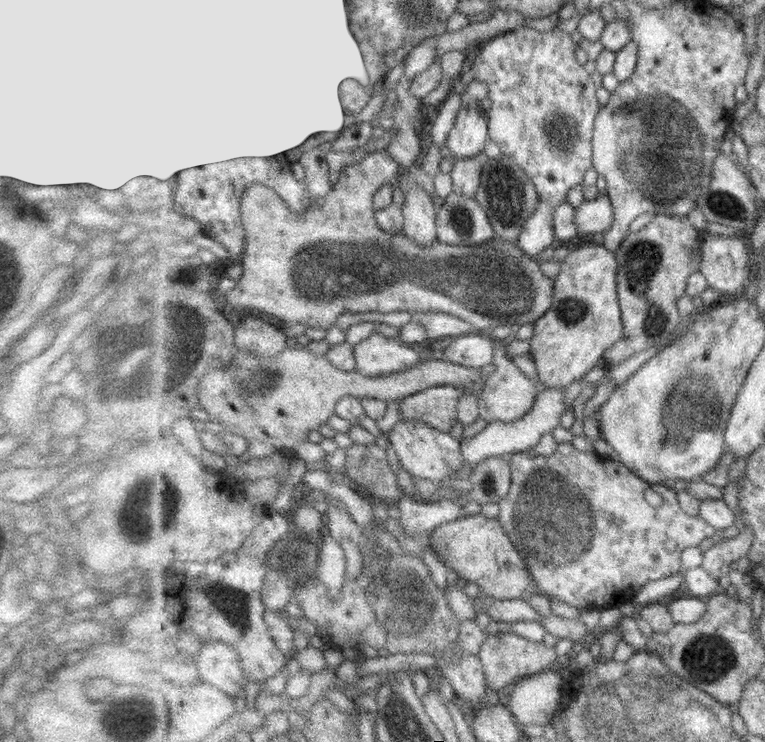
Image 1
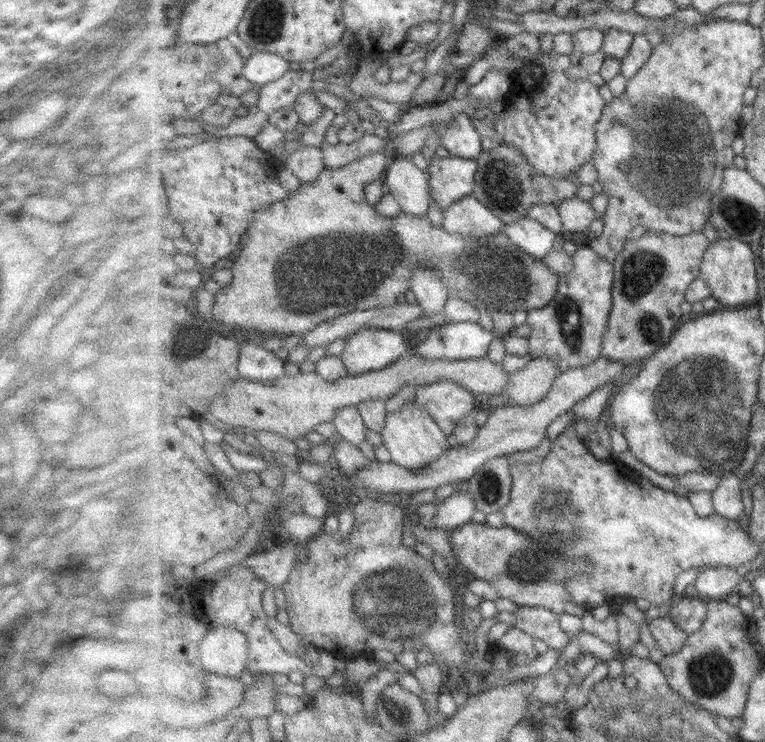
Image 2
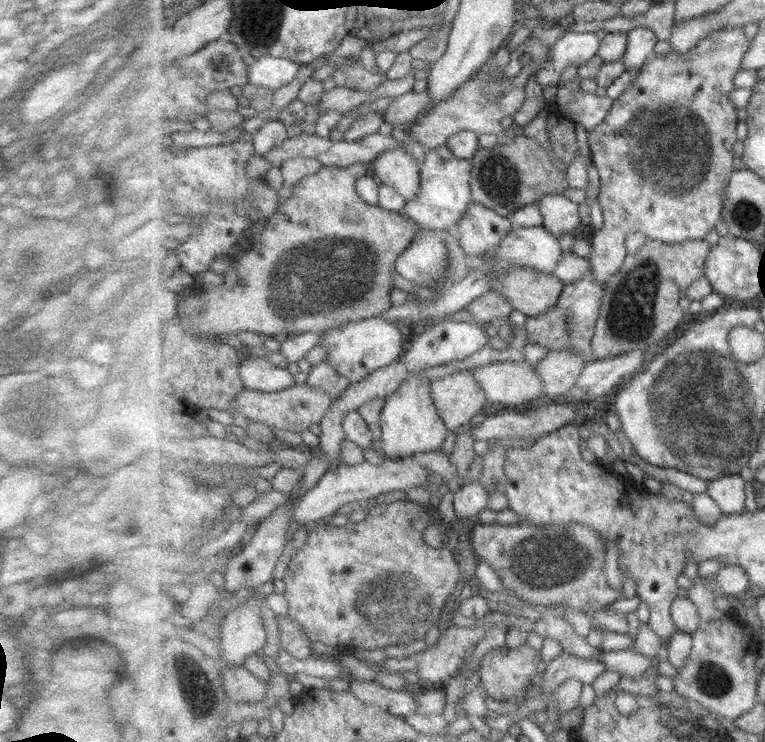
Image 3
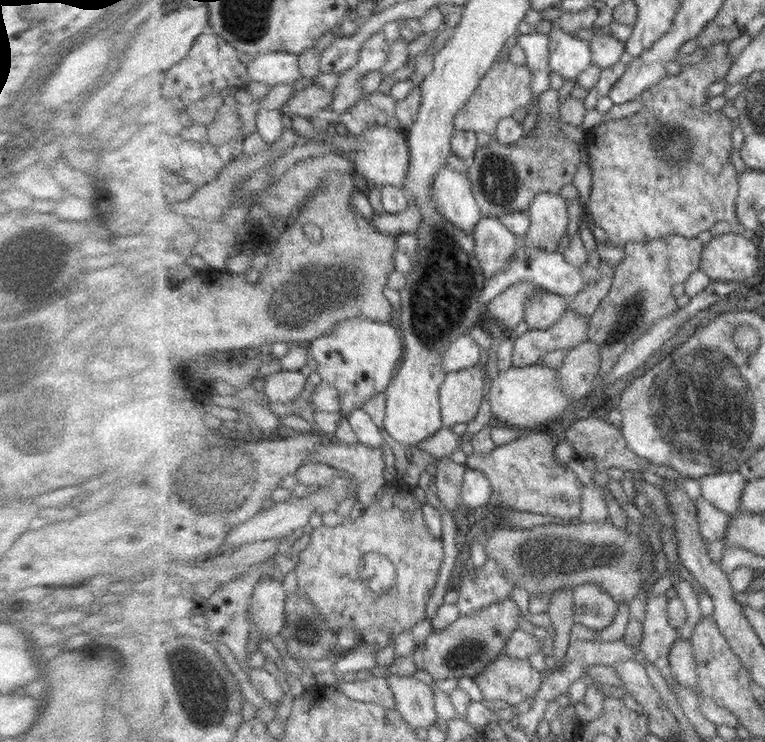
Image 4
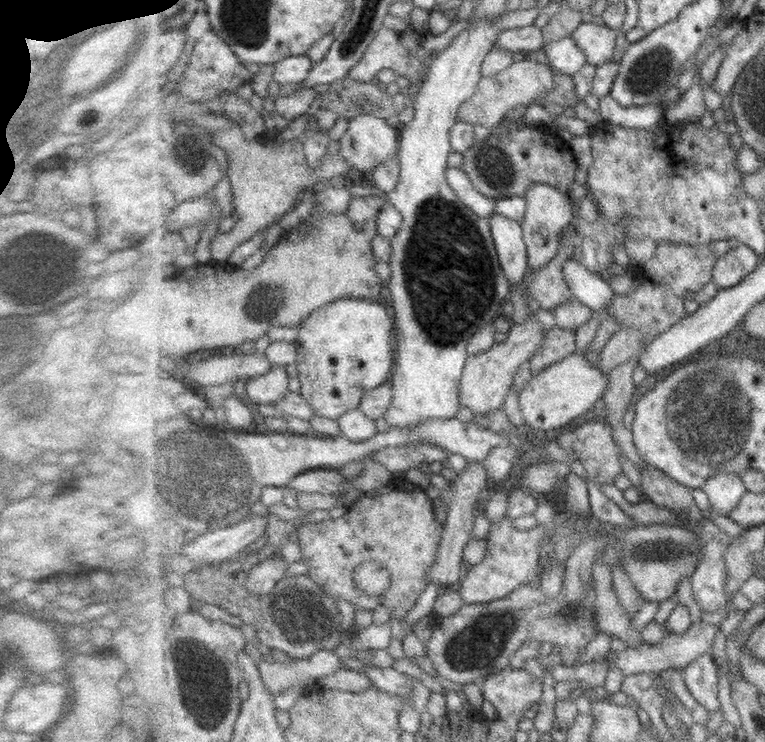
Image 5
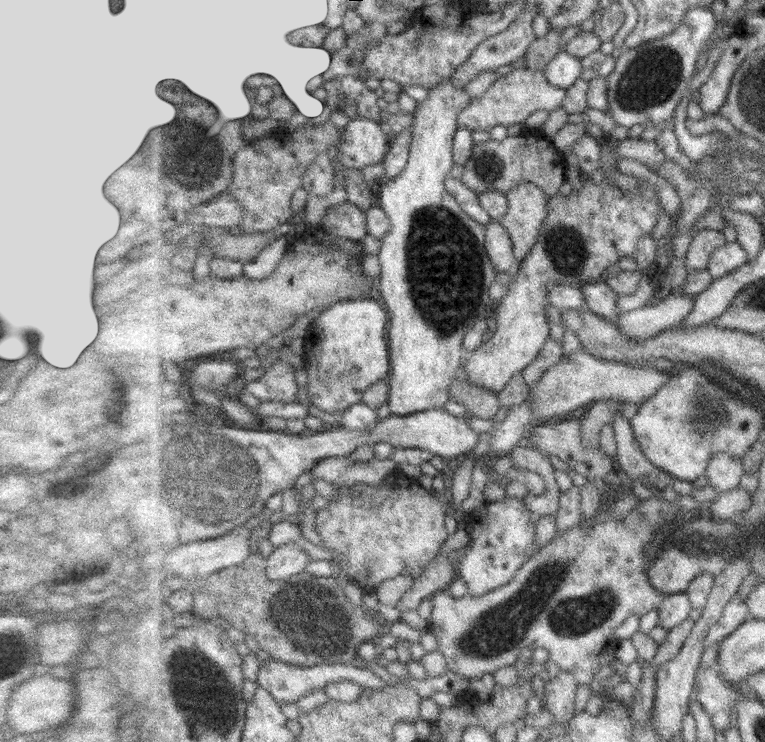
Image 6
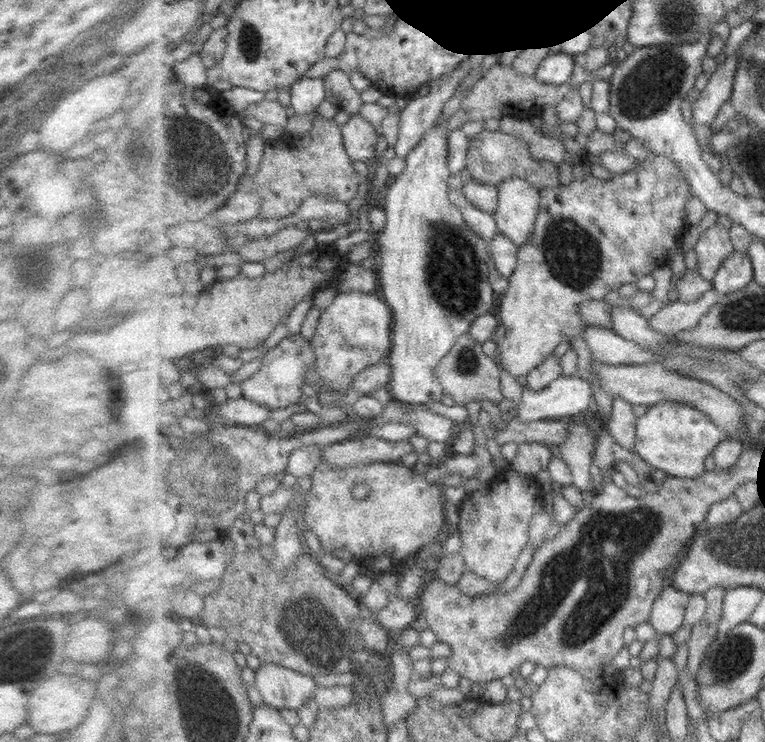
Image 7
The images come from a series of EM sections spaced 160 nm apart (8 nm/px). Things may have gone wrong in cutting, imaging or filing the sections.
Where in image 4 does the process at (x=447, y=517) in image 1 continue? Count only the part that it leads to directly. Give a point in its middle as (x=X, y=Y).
(x=476, y=491)

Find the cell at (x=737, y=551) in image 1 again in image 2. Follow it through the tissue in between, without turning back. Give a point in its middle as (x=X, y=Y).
(x=761, y=525)

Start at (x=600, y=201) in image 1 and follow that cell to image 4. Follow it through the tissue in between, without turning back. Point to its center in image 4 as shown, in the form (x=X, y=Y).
(x=548, y=229)

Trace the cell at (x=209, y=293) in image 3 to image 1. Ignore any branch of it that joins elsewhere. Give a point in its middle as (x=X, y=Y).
(x=308, y=270)

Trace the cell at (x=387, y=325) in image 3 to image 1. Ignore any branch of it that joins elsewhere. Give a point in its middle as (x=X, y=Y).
(x=383, y=356)

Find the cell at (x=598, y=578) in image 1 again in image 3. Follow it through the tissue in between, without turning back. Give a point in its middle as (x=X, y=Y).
(x=550, y=484)

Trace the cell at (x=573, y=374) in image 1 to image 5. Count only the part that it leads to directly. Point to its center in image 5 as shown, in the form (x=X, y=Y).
(x=558, y=344)

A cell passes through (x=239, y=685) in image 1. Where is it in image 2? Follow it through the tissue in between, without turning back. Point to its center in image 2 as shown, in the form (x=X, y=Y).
(x=225, y=651)

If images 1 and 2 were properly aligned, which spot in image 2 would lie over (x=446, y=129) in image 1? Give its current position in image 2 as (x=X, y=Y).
(x=440, y=130)

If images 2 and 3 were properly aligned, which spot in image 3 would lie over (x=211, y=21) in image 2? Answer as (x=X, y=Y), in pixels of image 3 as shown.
(x=211, y=21)

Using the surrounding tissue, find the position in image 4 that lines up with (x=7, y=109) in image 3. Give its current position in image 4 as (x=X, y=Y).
(x=8, y=111)

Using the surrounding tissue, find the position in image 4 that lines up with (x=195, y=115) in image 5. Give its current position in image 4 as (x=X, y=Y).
(x=195, y=113)

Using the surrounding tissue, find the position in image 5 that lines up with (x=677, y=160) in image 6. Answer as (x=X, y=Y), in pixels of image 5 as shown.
(x=682, y=160)

